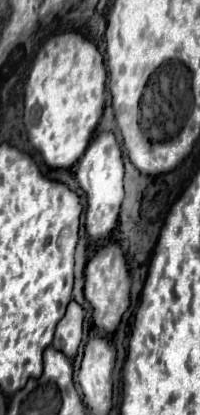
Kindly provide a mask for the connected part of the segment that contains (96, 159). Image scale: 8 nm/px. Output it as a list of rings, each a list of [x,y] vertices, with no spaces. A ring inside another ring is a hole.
[[[93,137],[87,151],[77,163],[77,181],[87,195],[87,213],[85,213],[85,229],[91,239],[105,241],[111,237],[111,231],[117,225],[119,207],[123,201],[123,163],[121,163],[121,149],[115,137]]]

